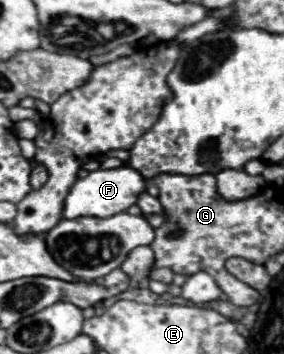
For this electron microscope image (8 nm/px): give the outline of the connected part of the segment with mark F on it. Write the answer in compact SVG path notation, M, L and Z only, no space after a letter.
M122 165L116 169L96 169L96 171L90 171L88 175L80 177L72 185L72 189L66 197L62 217L64 219L76 219L76 217L84 217L84 215L112 217L112 215L122 213L128 207L132 207L138 201L138 193L144 193L144 191L146 191L146 179L130 165Z

